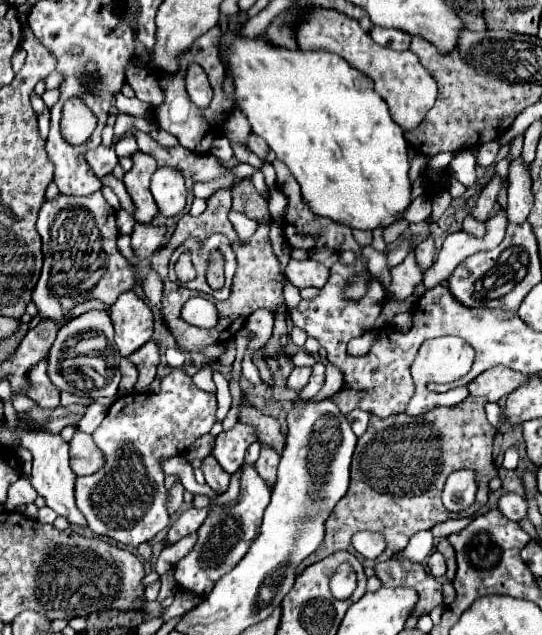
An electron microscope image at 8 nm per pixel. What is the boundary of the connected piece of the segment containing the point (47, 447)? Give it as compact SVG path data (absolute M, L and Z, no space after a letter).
M24 428L20 430L20 446L28 448L32 452L32 478L30 484L34 486L34 490L44 496L46 506L50 506L56 514L68 518L72 524L80 524L86 526L84 516L80 514L80 510L74 504L74 480L76 474L70 470L68 464L68 442L62 440L60 434L52 434L48 430L36 430L36 428Z

